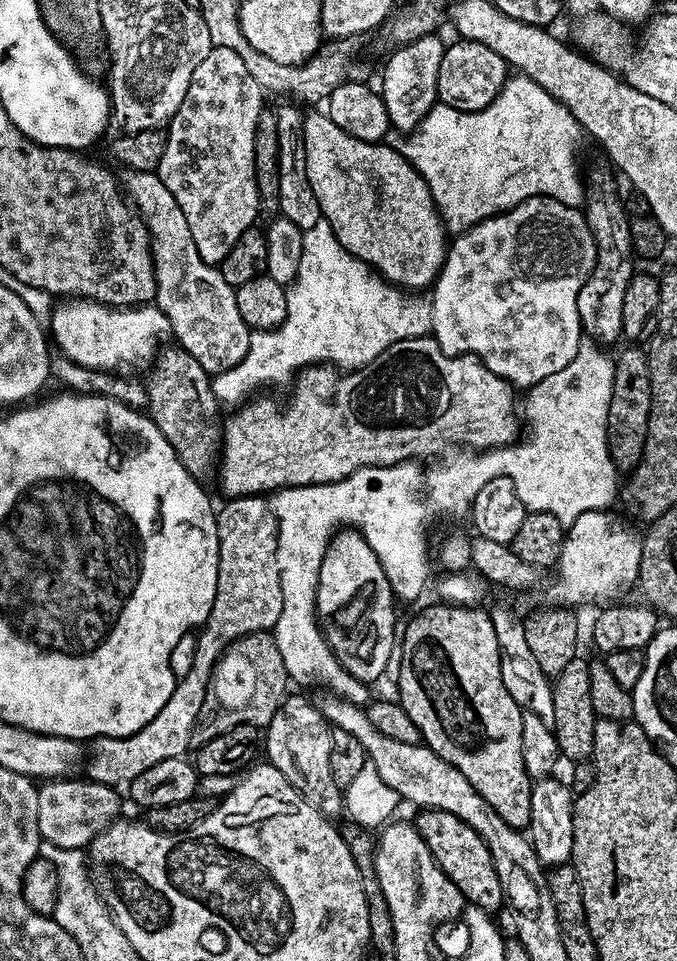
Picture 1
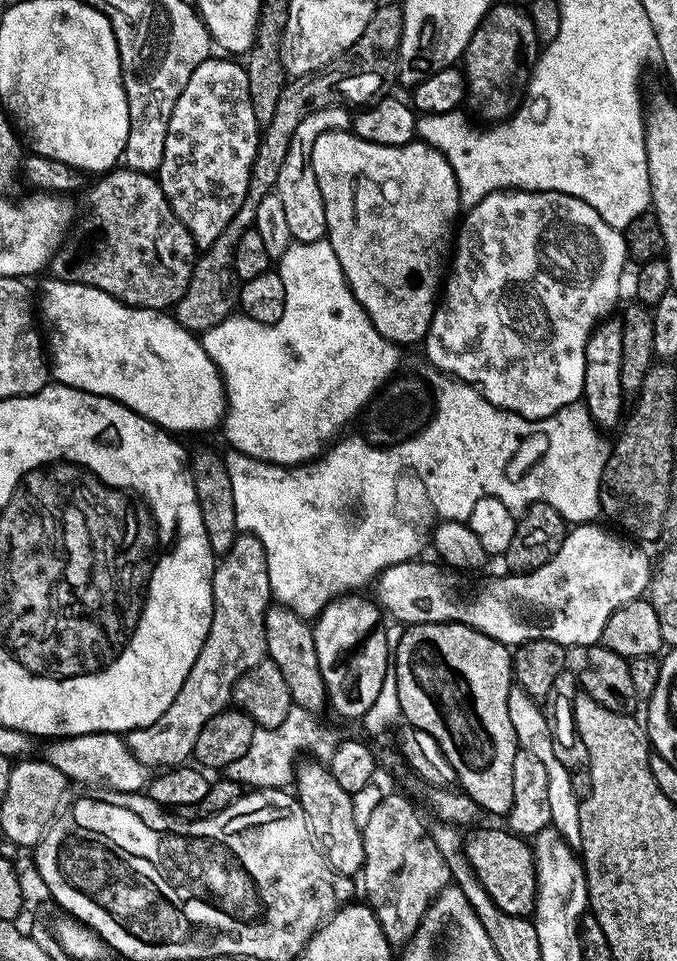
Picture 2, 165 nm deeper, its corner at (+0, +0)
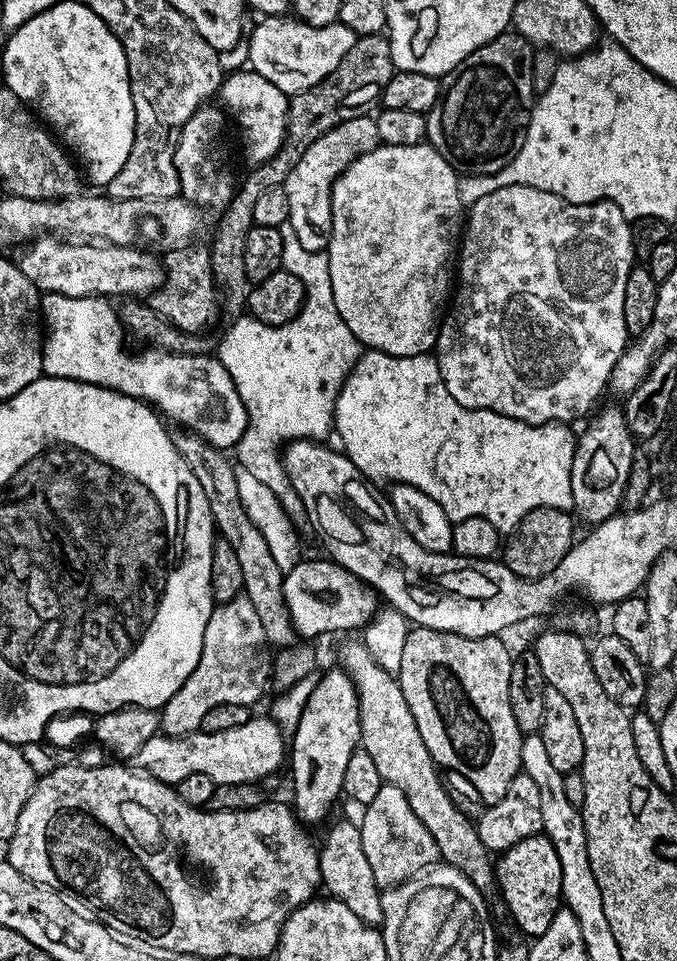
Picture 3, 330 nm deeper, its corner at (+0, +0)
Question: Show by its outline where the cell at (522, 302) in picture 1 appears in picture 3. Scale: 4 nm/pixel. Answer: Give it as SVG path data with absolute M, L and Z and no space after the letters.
M506 186L474 202L467 209L466 223L462 228L458 249L458 283L440 325L434 349L435 362L440 367L442 382L446 382L446 390L450 390L450 396L466 408L488 409L527 424L572 422L575 416L582 415L606 392L614 362L618 362L618 358L630 343L630 333L622 318L622 302L626 298L626 278L632 267L632 225L622 214L622 210L618 210L618 206L609 200L596 200L593 204L575 204L558 198L558 194L550 194L534 186Z

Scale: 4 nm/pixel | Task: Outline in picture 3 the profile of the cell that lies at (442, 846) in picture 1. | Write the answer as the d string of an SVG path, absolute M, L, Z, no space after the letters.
M541 834L531 836L509 849L501 851L494 864L495 887L512 915L512 920L525 932L525 937L535 938L546 934L554 914L562 906L562 862L558 862L558 850Z

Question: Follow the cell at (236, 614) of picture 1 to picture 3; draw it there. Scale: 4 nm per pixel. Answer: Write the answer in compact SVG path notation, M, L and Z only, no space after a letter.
M241 594L230 602L216 604L206 622L206 634L202 634L198 666L192 668L190 678L159 709L160 732L166 736L188 736L200 728L202 718L214 706L255 705L264 687L269 687L272 658L266 630L262 630L258 610L254 610L248 596Z

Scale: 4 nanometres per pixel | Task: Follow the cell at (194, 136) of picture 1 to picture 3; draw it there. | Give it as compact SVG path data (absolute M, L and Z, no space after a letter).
M212 106L200 107L180 129L174 164L180 178L180 195L197 210L220 214L238 191L238 180L232 177L232 168L228 165L228 144L224 141L226 112L220 106L208 107Z

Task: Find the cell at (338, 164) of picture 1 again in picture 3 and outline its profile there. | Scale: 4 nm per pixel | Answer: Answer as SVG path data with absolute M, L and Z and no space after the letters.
M425 142L414 146L390 146L380 144L374 150L362 154L334 182L332 187L332 233L326 249L328 269L330 270L330 286L334 290L334 306L338 306L338 314L342 314L342 322L350 326L350 334L358 338L365 349L373 352L385 352L391 356L422 356L431 353L436 346L436 336L440 333L442 317L454 288L454 261L462 239L462 205L459 198L459 179L455 168L451 168L434 150L431 144Z

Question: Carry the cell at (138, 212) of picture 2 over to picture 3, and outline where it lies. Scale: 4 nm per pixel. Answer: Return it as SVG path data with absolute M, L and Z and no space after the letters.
M207 247L172 248L168 257L163 257L164 284L151 293L152 308L161 320L169 320L183 332L203 333L216 320L216 311L222 308L218 299L216 279L212 273L212 254Z

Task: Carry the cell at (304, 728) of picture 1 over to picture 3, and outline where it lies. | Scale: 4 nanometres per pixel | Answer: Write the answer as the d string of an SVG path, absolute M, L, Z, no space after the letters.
M341 819L328 832L328 837L318 848L320 857L320 882L325 892L331 899L342 902L362 922L373 926L384 923L382 914L382 895L374 878L374 870L370 870L370 861L366 858L366 850L362 850L362 834L360 829L355 828L349 820Z

